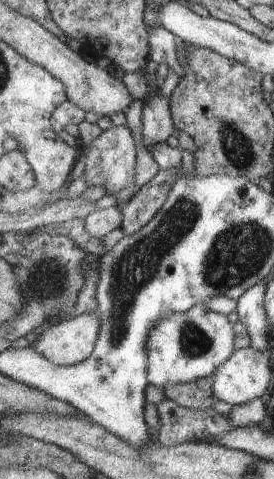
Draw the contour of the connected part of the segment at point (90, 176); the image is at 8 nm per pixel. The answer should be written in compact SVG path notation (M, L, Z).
M113 126L105 130L87 149L83 147L83 159L88 187L102 188L109 195L117 197L118 206L124 210L137 190L132 179L132 167L137 161L137 145L131 129L127 126Z

